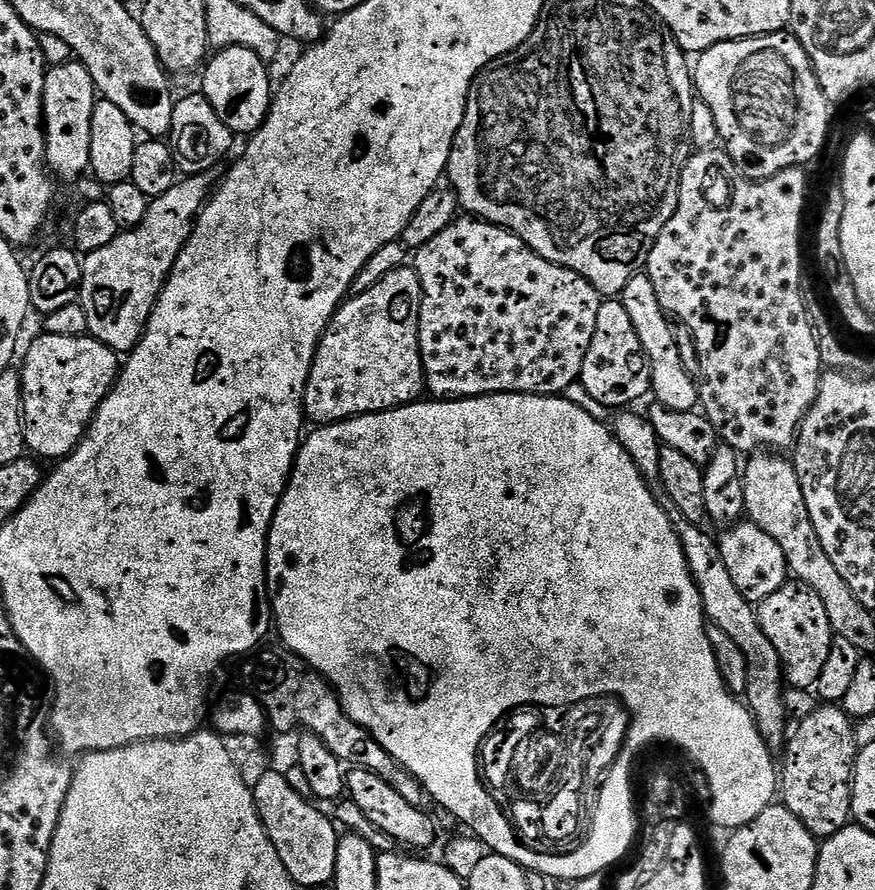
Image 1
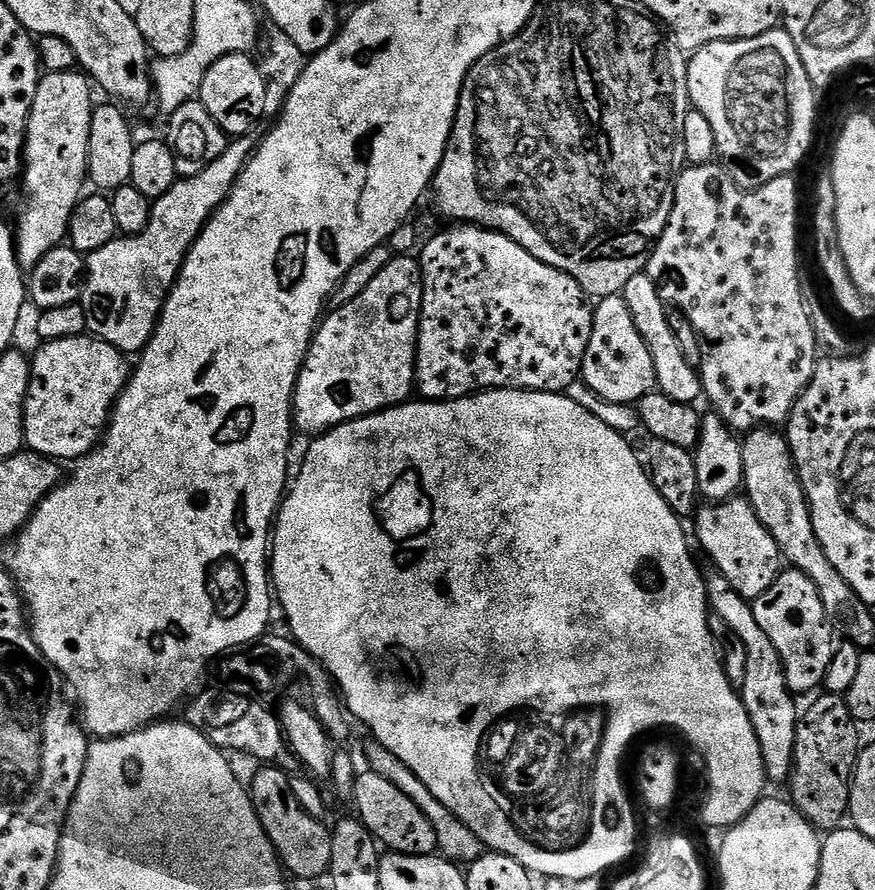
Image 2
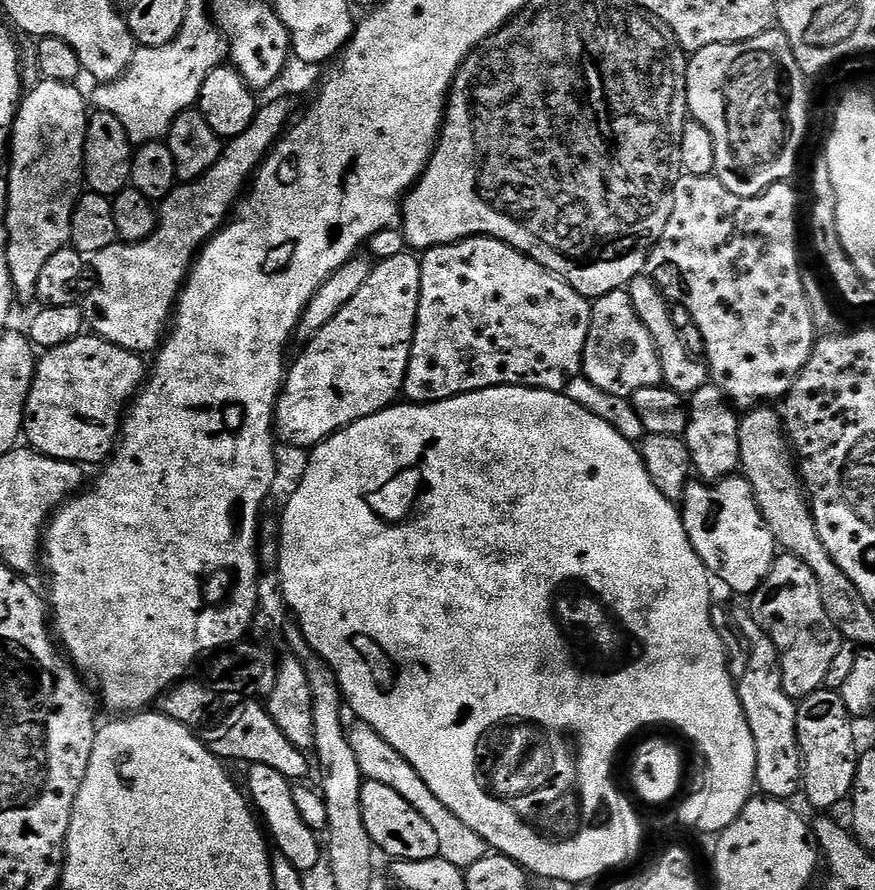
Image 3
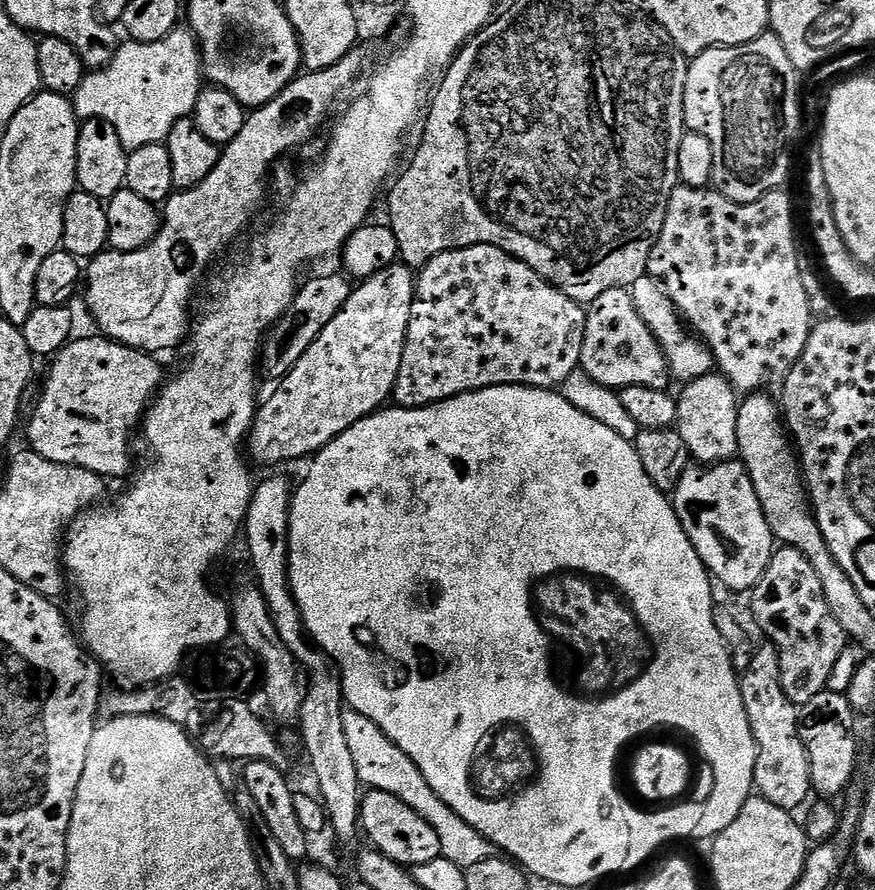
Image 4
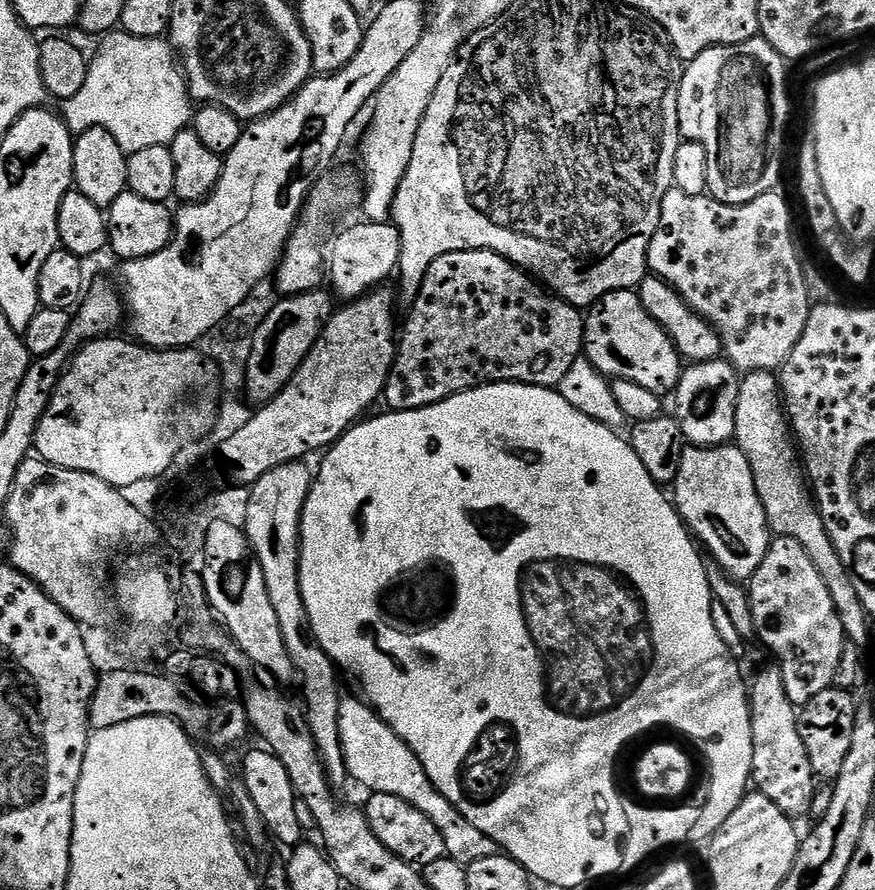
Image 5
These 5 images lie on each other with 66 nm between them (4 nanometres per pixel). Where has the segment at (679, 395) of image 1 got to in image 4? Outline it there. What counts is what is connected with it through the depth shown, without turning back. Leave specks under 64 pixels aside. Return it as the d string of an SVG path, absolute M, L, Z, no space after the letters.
M645 274L642 278L638 278L638 282L632 284L630 291L634 310L642 314L642 322L646 322L646 326L659 342L660 349L664 351L671 379L687 382L713 375L716 359L712 357L712 351L708 349L703 339L697 338L689 331L680 313L676 311L676 305L672 303L672 299L668 297L662 285L653 276Z

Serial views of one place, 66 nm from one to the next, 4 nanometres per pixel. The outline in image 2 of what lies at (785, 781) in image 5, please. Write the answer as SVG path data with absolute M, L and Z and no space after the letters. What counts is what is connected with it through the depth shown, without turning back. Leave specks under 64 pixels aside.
M712 570L707 573L708 603L711 611L738 638L742 638L742 646L746 646L746 678L739 685L740 701L744 704L746 714L754 726L754 734L758 738L758 746L762 750L764 775L769 781L787 781L792 774L792 765L796 762L796 726L798 723L798 708L794 694L788 689L784 664L780 661L778 650L774 650L774 642L766 638L762 626L754 619L751 603L743 600L730 586L727 578Z

